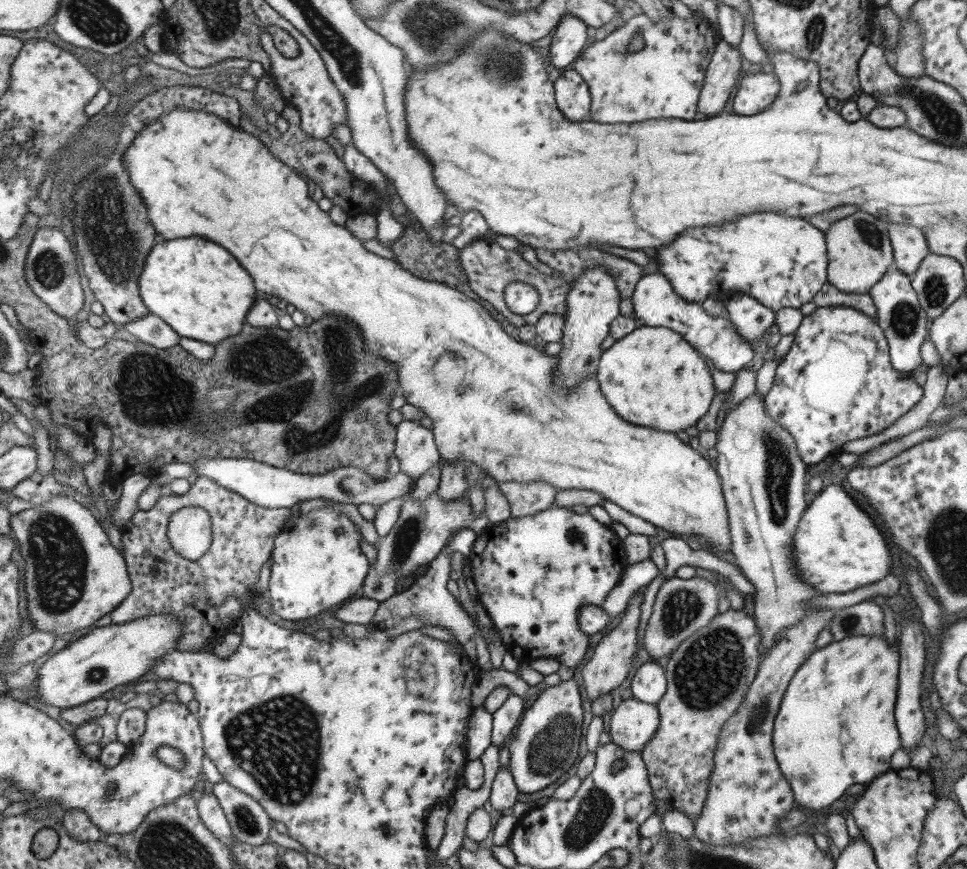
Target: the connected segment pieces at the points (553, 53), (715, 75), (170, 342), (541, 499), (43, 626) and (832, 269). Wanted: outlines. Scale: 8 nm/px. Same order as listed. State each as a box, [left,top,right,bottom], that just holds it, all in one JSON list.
[[548,14,586,70],[696,40,741,117],[125,312,181,348],[498,480,556,518],[11,495,132,637],[824,212,892,294]]

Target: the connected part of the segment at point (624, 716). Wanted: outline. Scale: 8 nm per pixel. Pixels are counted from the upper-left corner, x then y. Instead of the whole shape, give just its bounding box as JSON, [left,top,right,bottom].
[609,698,658,753]

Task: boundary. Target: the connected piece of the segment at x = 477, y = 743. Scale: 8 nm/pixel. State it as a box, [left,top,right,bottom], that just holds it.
[468,705,493,760]

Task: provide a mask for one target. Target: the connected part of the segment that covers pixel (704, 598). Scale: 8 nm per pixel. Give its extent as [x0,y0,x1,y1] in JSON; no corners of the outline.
[642,576,718,659]

